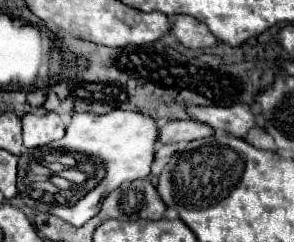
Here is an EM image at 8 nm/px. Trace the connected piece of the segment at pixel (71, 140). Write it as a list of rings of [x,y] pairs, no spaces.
[[[114,110],[114,112],[108,112],[104,116],[76,112],[72,116],[72,122],[66,128],[66,136],[62,140],[58,140],[56,144],[50,144],[50,148],[100,158],[104,168],[106,168],[106,176],[96,184],[96,188],[86,192],[86,196],[80,198],[76,204],[50,204],[44,200],[42,202],[40,200],[26,200],[26,202],[32,202],[32,208],[36,208],[40,212],[54,214],[54,216],[70,222],[72,226],[82,226],[86,220],[90,220],[92,216],[96,216],[100,212],[102,200],[112,190],[120,188],[120,184],[124,184],[124,182],[146,178],[150,174],[150,164],[154,160],[156,140],[158,140],[158,128],[150,116],[144,116],[144,114],[138,114],[132,110]]]

